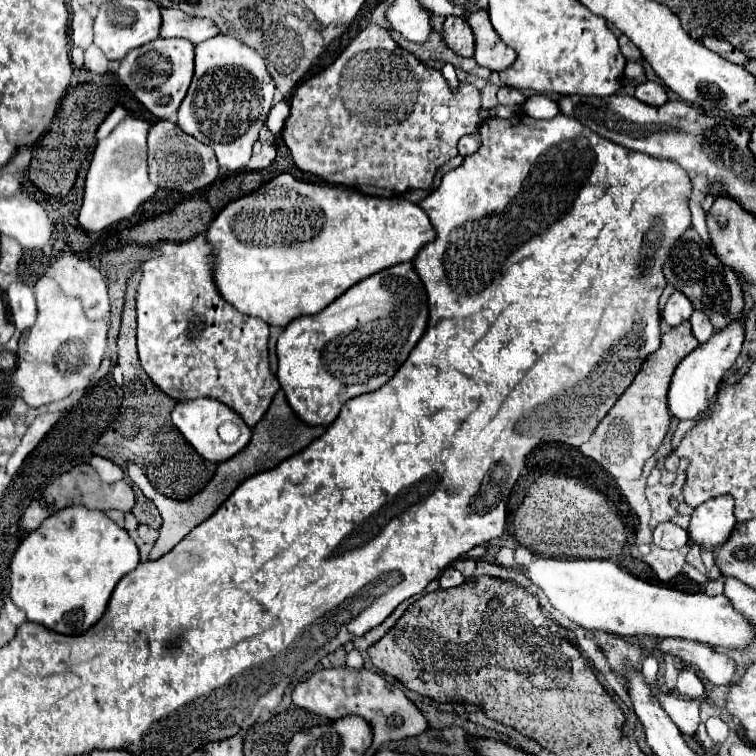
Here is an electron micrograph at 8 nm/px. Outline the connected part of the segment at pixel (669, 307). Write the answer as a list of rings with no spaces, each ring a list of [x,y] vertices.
[[[676,290],[676,292],[672,292],[672,296],[666,302],[666,308],[664,308],[662,318],[664,318],[664,322],[668,326],[678,326],[684,320],[688,320],[692,312],[694,312],[694,306],[690,304],[690,300],[682,292]]]

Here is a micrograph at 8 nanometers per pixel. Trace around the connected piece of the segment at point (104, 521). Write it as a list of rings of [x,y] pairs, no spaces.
[[[82,504],[68,506],[48,516],[42,526],[30,532],[18,546],[10,564],[10,598],[30,622],[42,624],[60,634],[82,634],[102,618],[112,590],[116,588],[120,578],[124,578],[138,566],[138,562],[138,548],[124,528],[114,524],[100,510],[90,510]]]

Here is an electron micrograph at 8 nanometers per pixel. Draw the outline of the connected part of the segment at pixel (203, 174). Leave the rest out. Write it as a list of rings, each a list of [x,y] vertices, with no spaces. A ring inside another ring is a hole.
[[[158,120],[148,130],[148,174],[150,174],[150,180],[160,188],[180,190],[188,194],[188,192],[206,188],[216,180],[218,162],[210,146],[182,132],[178,124],[170,120]]]

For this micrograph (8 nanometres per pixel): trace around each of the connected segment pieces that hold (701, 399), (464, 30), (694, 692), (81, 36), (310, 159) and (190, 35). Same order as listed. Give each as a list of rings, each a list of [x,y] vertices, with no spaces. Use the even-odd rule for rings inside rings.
[[[732,320],[728,326],[724,326],[722,330],[716,330],[714,336],[700,344],[696,350],[692,350],[676,368],[674,376],[672,376],[672,384],[668,390],[668,408],[670,414],[678,420],[686,420],[686,418],[694,418],[698,414],[702,414],[712,396],[718,390],[718,384],[722,382],[726,370],[732,368],[732,364],[736,362],[740,348],[744,342],[744,322],[742,320]]]
[[[448,16],[444,22],[444,42],[460,56],[474,56],[474,34],[464,18]]]
[[[692,668],[680,670],[676,688],[682,696],[690,696],[690,698],[704,698],[706,696],[706,686],[704,686],[702,678]]]
[[[74,16],[70,20],[72,28],[72,44],[86,48],[92,42],[92,18],[90,16]]]
[[[370,24],[366,26],[352,42],[350,46],[326,68],[322,70],[320,74],[304,80],[292,100],[290,100],[290,116],[282,128],[282,140],[284,144],[288,146],[290,154],[292,154],[292,160],[294,160],[294,168],[298,172],[304,172],[304,174],[314,174],[330,184],[342,184],[342,186],[348,186],[348,188],[356,188],[364,194],[370,194],[370,196],[386,196],[386,198],[392,198],[392,196],[402,196],[404,192],[408,190],[414,190],[414,188],[430,188],[432,180],[434,180],[434,174],[438,172],[438,168],[442,164],[446,164],[450,158],[458,156],[458,140],[466,134],[474,134],[480,130],[480,124],[482,124],[482,118],[480,118],[480,108],[482,108],[482,96],[480,96],[480,90],[468,82],[460,82],[458,90],[452,92],[450,86],[448,86],[448,80],[442,76],[440,70],[436,68],[428,68],[424,66],[410,50],[398,46],[392,36],[388,34],[386,28],[380,28],[376,24]]]
[[[162,8],[162,30],[160,30],[162,38],[186,38],[192,44],[200,44],[218,34],[220,34],[218,26],[208,18],[186,16],[186,12],[182,10]]]

